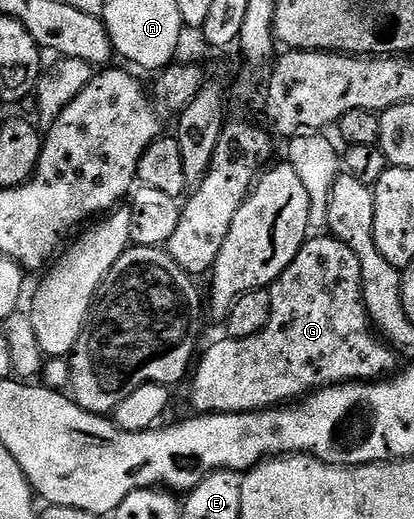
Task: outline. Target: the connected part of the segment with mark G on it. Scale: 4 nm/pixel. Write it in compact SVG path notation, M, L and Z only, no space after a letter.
M332 235L310 236L306 240L304 247L299 251L299 255L295 255L295 259L291 259L291 263L285 268L283 275L279 275L279 279L273 281L268 291L271 295L271 319L267 319L267 327L263 327L263 331L259 331L247 339L229 337L224 339L225 341L217 341L205 354L203 354L204 352L200 354L199 360L191 373L191 378L193 377L193 405L197 408L194 410L198 414L255 413L262 409L272 409L286 403L296 402L298 399L304 399L309 394L316 393L319 389L325 389L328 385L343 385L347 381L376 381L385 379L398 368L398 354L371 328L369 313L365 310L365 297L361 293L361 264L357 258L357 252L353 250L350 242L340 241Z

